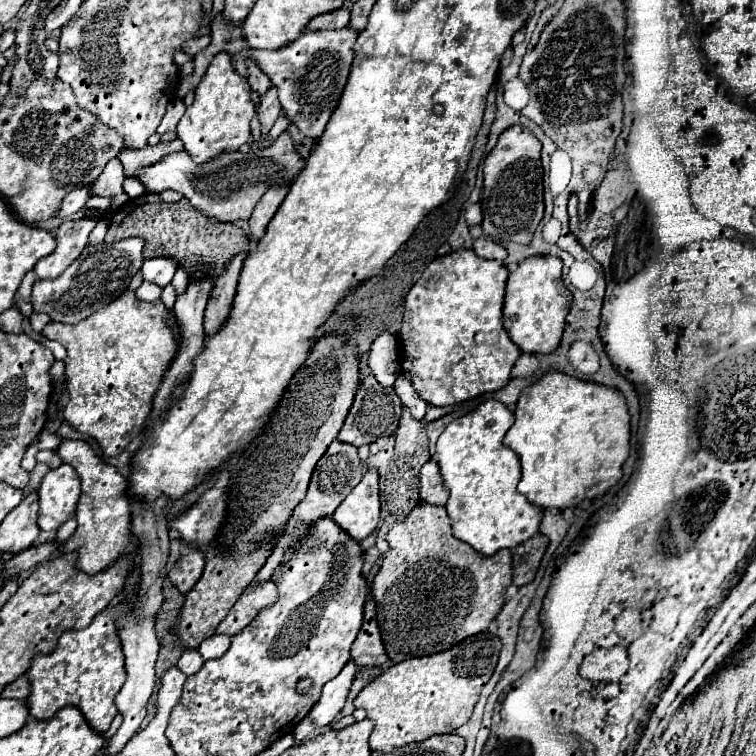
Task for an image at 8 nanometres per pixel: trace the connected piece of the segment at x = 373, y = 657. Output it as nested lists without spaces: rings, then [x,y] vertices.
[[[369,599],[365,603],[365,611],[363,611],[363,625],[361,631],[351,647],[351,657],[357,663],[357,667],[387,667],[391,661],[385,655],[383,643],[381,643],[381,635],[379,635],[379,627],[375,621],[375,601]]]

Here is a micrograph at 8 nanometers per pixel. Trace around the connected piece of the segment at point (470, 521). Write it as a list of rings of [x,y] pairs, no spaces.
[[[485,401],[475,411],[455,419],[447,429],[441,433],[437,441],[435,459],[441,467],[441,475],[445,481],[445,487],[449,489],[449,501],[447,501],[447,513],[451,517],[451,529],[453,535],[465,543],[469,543],[475,551],[489,557],[501,549],[513,549],[525,539],[531,539],[539,531],[539,523],[543,517],[543,509],[527,501],[525,495],[517,491],[517,483],[521,479],[521,463],[519,455],[503,445],[503,437],[513,425],[513,411],[505,407],[499,401]]]

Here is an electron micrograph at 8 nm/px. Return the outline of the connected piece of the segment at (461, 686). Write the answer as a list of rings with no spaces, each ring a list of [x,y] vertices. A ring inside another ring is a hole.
[[[479,633],[473,637],[467,637],[465,641],[453,645],[451,649],[435,655],[413,657],[391,665],[385,673],[375,677],[371,683],[367,683],[361,693],[355,697],[355,707],[363,707],[367,711],[367,717],[373,719],[375,729],[371,733],[371,749],[389,753],[393,749],[399,749],[407,743],[423,741],[433,735],[441,733],[455,733],[461,725],[465,725],[479,701],[483,685],[491,679],[497,659],[501,651],[501,641],[497,635],[491,633]]]

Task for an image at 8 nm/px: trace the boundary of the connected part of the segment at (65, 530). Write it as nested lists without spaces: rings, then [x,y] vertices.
[[[74,518],[68,520],[66,523],[64,523],[56,533],[56,541],[59,543],[59,545],[63,545],[67,539],[74,533],[75,529],[77,527],[77,521]]]

